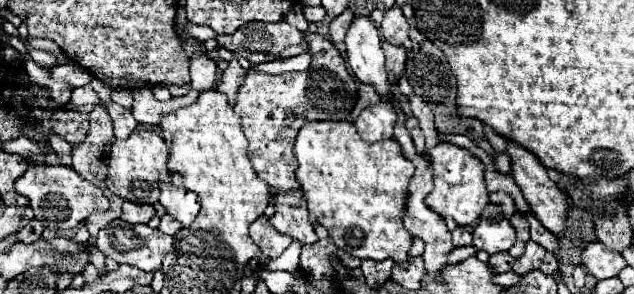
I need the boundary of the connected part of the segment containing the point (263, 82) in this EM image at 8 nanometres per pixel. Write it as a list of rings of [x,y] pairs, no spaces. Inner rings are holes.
[[[306,32],[308,44],[310,44],[310,54],[312,54],[312,64],[306,72],[284,72],[280,76],[270,76],[270,74],[256,74],[250,72],[246,74],[244,86],[238,92],[238,102],[234,106],[234,112],[240,116],[242,120],[242,130],[248,138],[248,158],[258,174],[258,178],[262,178],[264,182],[268,182],[270,186],[278,188],[278,190],[300,190],[300,182],[296,180],[296,158],[294,158],[294,140],[296,134],[300,130],[300,126],[308,120],[346,120],[348,114],[352,112],[354,104],[356,104],[356,80],[352,78],[352,74],[346,68],[344,58],[340,56],[340,52],[336,50],[336,46],[332,42],[328,42],[324,36],[320,34],[312,34]],[[286,116],[296,116],[298,124],[292,126],[284,126],[284,118]]]

